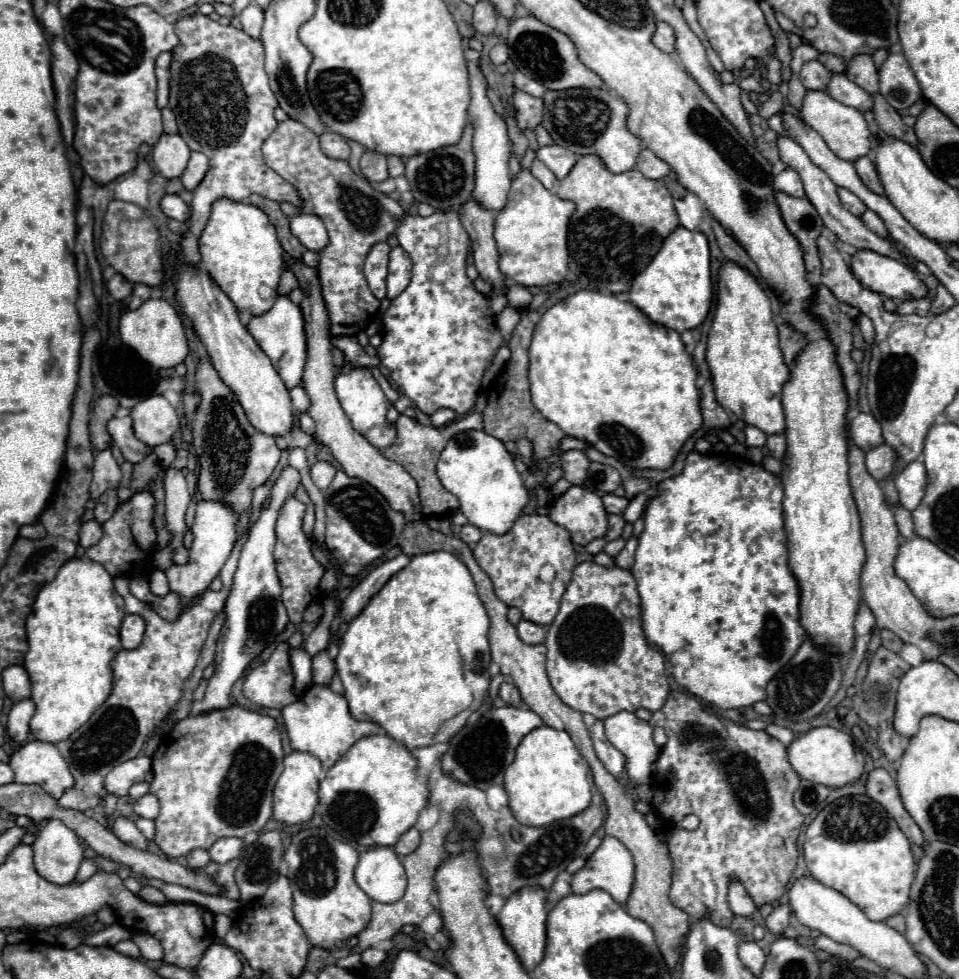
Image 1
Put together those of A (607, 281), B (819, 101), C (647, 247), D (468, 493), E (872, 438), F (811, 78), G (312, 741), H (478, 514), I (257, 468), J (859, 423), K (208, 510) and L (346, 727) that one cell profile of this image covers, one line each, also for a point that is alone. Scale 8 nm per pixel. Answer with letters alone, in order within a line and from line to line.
A C
B
D H
E J
F
G L
I
K

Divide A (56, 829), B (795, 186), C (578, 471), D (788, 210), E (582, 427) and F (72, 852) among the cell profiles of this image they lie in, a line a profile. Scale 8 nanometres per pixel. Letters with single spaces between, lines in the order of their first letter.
A F
B
C
D
E

